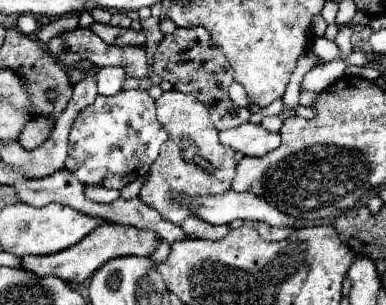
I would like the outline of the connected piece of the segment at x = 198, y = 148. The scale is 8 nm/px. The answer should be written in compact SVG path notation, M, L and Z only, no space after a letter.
M167 91L157 101L157 117L169 133L169 141L161 147L159 157L151 167L149 181L141 187L139 199L157 209L167 221L181 225L183 219L191 217L181 201L172 199L172 195L199 197L199 195L219 195L231 189L231 179L235 175L235 151L221 145L219 131L215 129L209 109L199 103L193 95Z

